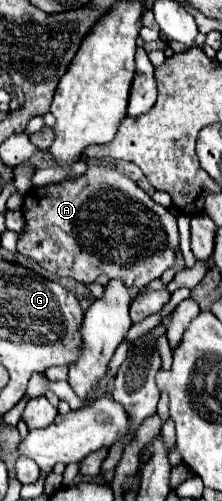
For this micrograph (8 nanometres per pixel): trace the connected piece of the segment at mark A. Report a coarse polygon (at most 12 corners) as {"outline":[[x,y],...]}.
{"outline":[[115,168],[29,190],[17,252],[139,290],[179,210]]}

